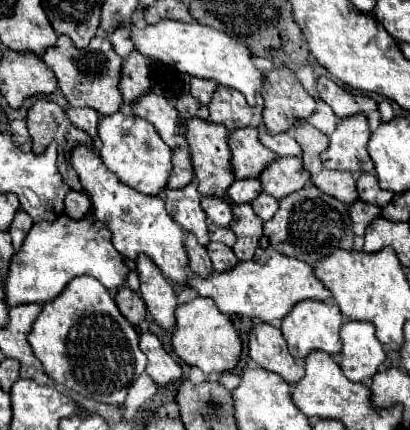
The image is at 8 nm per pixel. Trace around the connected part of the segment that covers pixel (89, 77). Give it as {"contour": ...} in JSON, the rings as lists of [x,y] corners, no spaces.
{"contour":[[[60,34],[56,44],[42,54],[42,60],[54,70],[58,78],[58,86],[62,94],[68,98],[70,106],[88,106],[100,114],[114,114],[120,110],[122,98],[120,98],[118,82],[120,82],[122,58],[114,52],[108,40],[94,36],[86,50],[76,50],[72,40]]]}

